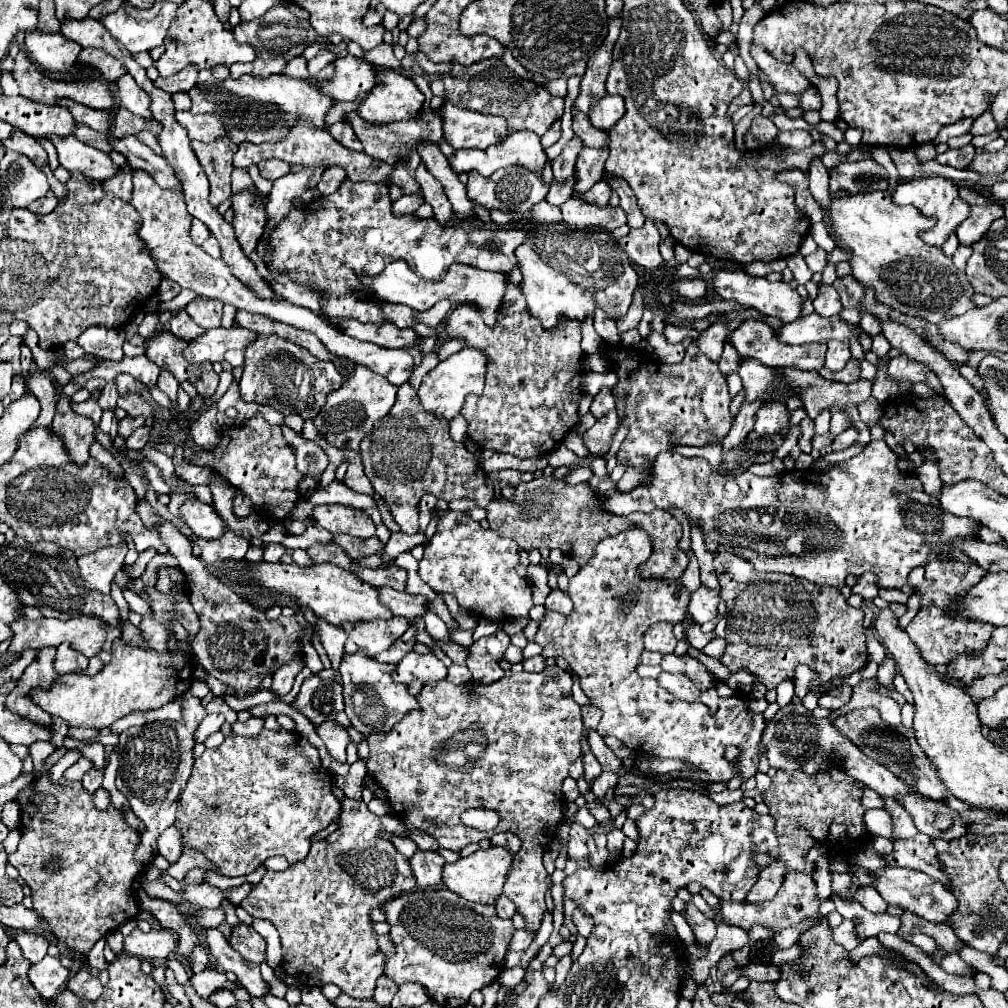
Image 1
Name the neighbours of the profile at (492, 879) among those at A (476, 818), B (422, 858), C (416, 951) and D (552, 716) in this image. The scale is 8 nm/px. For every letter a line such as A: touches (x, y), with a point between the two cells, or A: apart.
A: apart
B: touches (441, 873)
C: touches (465, 898)
D: touches (506, 874)

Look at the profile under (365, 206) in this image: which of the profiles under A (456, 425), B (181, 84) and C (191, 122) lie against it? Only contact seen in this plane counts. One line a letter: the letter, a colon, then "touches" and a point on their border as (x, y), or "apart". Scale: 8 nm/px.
A: apart
B: apart
C: apart

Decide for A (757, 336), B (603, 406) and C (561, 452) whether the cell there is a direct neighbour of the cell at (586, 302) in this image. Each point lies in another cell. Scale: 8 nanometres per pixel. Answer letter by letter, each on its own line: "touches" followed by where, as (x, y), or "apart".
A: apart
B: apart
C: apart

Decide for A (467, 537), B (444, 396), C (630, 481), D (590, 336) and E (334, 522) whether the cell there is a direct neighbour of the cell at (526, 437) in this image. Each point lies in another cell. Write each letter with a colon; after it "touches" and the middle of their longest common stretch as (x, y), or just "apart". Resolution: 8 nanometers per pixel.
A: apart
B: touches (484, 375)
C: apart
D: touches (580, 338)
E: apart

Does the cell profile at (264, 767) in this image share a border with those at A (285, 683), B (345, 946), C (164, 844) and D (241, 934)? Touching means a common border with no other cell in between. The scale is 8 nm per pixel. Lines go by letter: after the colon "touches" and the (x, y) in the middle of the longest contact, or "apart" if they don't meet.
A: apart
B: touches (304, 858)
C: touches (181, 834)
D: apart

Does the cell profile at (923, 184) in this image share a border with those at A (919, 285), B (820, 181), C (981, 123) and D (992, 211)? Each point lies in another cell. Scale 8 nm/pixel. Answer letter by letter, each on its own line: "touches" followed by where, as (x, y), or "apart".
A: touches (923, 216)
B: apart
C: apart
D: touches (966, 203)

